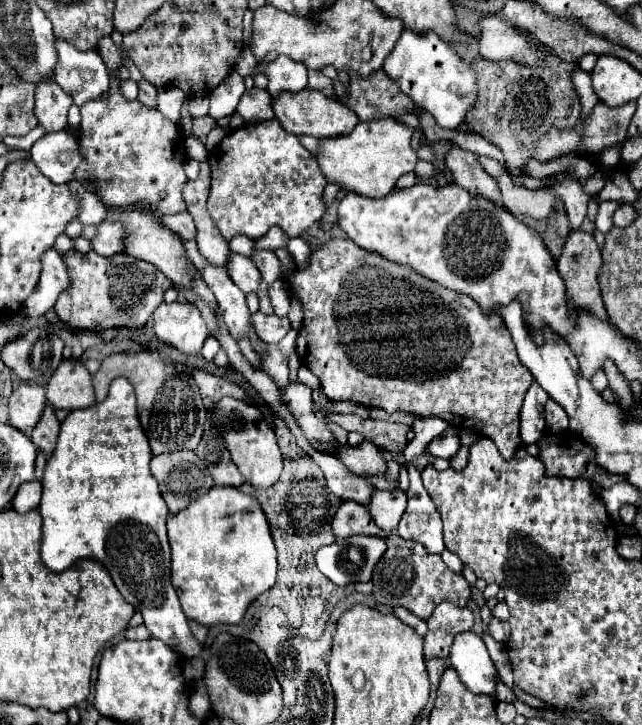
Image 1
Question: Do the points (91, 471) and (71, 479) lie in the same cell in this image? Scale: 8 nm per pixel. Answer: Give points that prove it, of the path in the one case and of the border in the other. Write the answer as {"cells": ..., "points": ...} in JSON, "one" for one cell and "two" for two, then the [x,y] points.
{"cells":"one","points":[[82,463]]}

